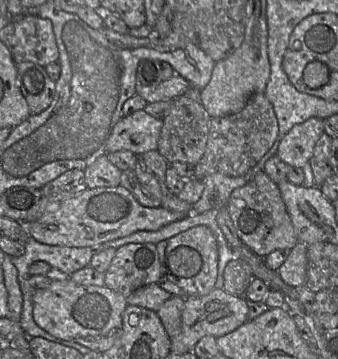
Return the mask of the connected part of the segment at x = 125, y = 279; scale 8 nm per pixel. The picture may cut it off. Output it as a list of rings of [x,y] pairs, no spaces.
[[[130,243],[116,249],[108,269],[104,272],[104,284],[127,297],[140,287],[157,283],[160,277],[161,265],[156,245]]]

